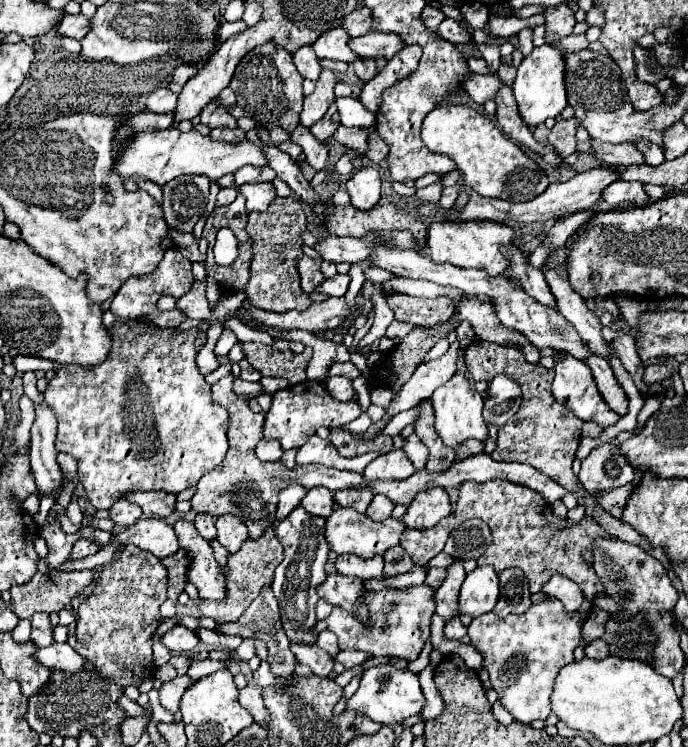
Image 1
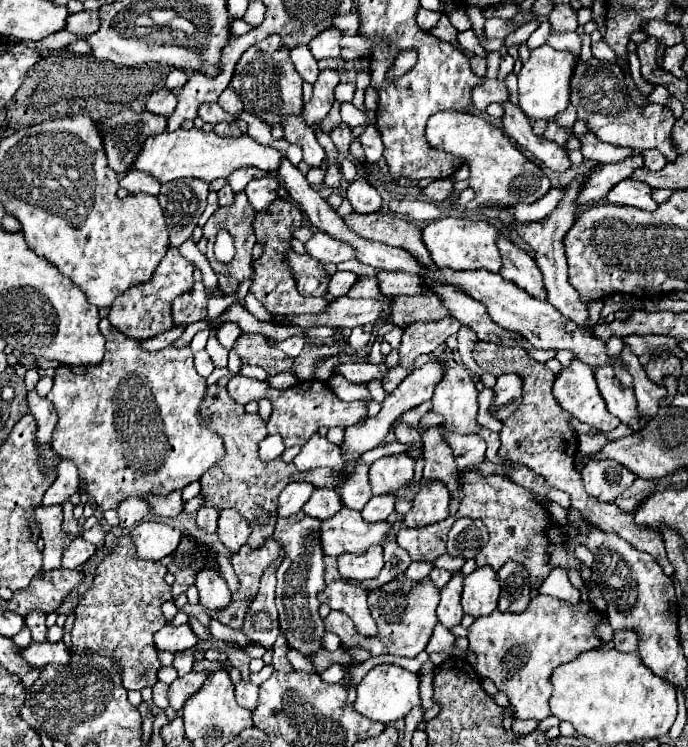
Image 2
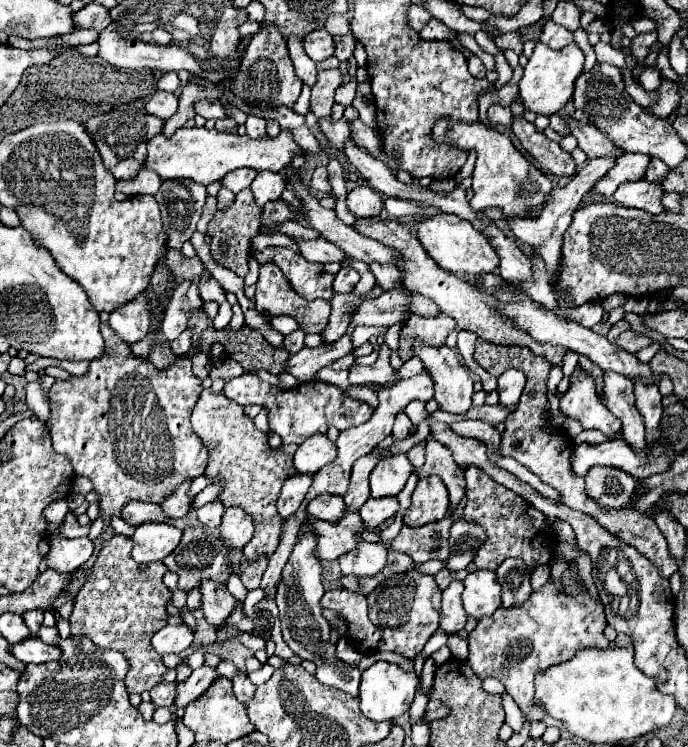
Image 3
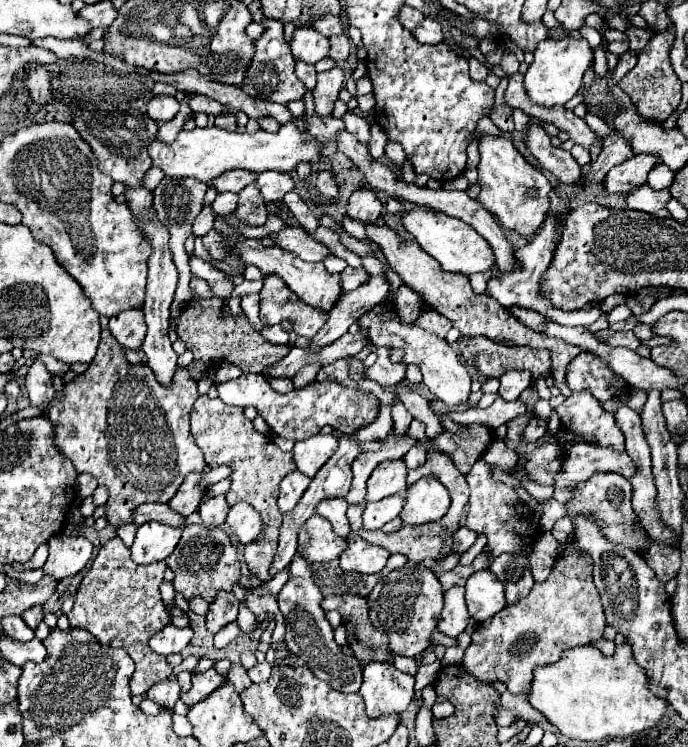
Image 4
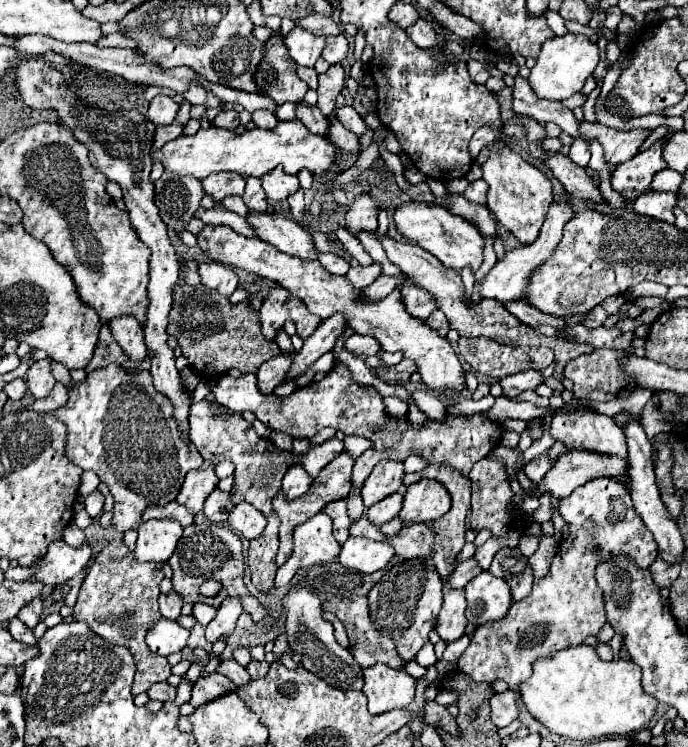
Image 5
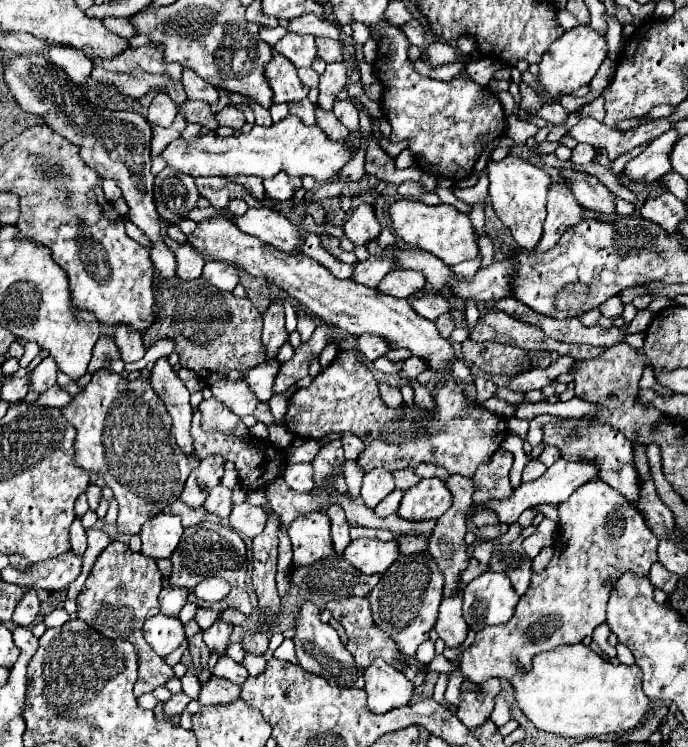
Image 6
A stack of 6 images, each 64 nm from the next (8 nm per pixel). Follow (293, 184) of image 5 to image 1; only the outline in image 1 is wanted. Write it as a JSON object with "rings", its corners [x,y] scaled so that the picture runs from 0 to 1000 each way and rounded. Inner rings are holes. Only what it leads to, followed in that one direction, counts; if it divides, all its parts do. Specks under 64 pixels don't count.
{"rings":[[[381,244],[381,246],[352,246],[346,252],[346,257],[358,265],[358,281],[360,284],[384,284],[390,278],[390,273],[401,265],[401,254],[392,244]]]}

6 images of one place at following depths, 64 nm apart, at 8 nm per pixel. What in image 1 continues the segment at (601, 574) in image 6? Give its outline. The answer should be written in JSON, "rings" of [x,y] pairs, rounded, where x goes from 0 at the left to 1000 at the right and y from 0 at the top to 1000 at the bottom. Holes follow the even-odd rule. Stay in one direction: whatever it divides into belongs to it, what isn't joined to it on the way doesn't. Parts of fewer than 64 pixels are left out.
{"rings":[[[890,589],[869,597],[855,608],[852,616],[846,616],[840,643],[858,661],[878,659],[916,648],[922,643],[922,627],[898,605],[898,594]],[[794,803],[788,809],[776,809],[765,817],[762,825],[744,825],[744,827],[721,827],[718,819],[706,819],[695,827],[689,827],[680,838],[680,851],[686,857],[686,865],[703,878],[703,894],[712,900],[715,921],[724,926],[724,940],[747,959],[750,967],[770,969],[773,964],[794,964],[799,956],[799,929],[805,924],[808,902],[817,892],[828,889],[834,884],[831,873],[843,862],[843,841],[849,827],[834,822],[820,822],[817,806],[811,803]]]}

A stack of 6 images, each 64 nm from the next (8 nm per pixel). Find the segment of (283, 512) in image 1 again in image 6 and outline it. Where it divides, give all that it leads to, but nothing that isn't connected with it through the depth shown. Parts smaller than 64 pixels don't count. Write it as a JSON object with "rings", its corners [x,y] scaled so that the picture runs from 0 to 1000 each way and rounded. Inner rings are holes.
{"rings":[[[419,621],[413,629],[413,645],[430,659],[451,659],[456,653],[453,624],[448,621]]]}

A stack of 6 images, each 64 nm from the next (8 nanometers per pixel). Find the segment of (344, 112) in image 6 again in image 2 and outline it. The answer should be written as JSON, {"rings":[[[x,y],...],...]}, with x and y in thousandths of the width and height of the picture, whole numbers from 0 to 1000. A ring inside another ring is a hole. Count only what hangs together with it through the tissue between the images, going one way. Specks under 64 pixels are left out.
{"rings":[[[532,169],[520,187],[529,195],[532,214],[535,217],[552,217],[552,212],[558,206],[558,193],[555,193],[555,185],[552,185],[552,177],[547,174],[547,169]]]}

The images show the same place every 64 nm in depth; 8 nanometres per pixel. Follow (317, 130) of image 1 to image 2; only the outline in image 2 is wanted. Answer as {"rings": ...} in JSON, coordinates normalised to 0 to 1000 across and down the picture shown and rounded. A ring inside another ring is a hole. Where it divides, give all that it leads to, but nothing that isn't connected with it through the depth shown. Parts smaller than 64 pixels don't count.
{"rings":[[[485,137],[485,142],[483,142],[480,153],[465,163],[465,177],[480,179],[480,177],[483,177],[483,171],[485,171],[488,166],[494,166],[494,163],[497,163],[497,161],[494,161],[494,137]]]}

